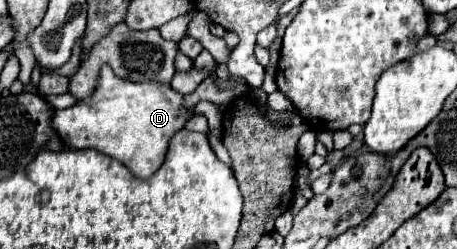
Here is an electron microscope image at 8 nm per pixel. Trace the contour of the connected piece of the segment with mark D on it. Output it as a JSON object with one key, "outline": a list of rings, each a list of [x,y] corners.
{"outline":[[[105,65],[95,93],[69,109],[57,109],[53,129],[71,149],[93,147],[125,163],[135,177],[147,179],[163,165],[171,137],[183,129],[189,117],[191,109],[183,105],[183,95],[173,91],[169,83],[133,83],[119,79],[113,69]]]}

